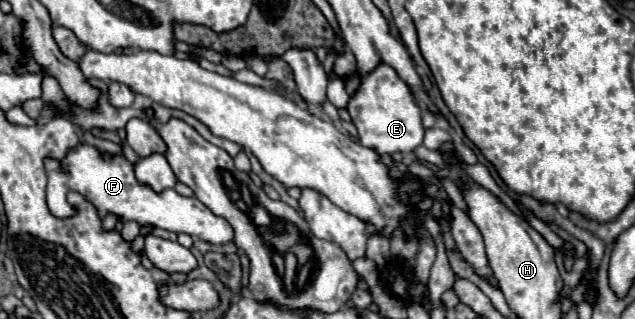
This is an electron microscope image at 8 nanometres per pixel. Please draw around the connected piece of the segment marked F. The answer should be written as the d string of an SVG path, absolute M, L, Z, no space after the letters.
M86 142L78 144L76 148L72 148L68 152L68 156L58 162L58 160L46 160L46 172L48 172L48 190L46 190L46 196L48 196L48 208L52 210L54 216L58 218L68 218L74 214L74 208L68 204L66 200L66 192L68 190L76 190L80 192L86 200L90 200L98 214L104 218L108 212L114 212L116 216L120 216L122 220L136 220L140 226L156 226L156 228L166 228L170 232L186 232L194 238L200 238L200 240L206 240L210 244L228 244L232 242L232 228L228 224L228 220L224 220L222 216L216 216L212 212L208 212L208 208L204 208L204 204L200 204L200 200L196 198L184 198L180 196L176 190L164 190L160 194L156 194L152 188L148 186L142 186L136 176L134 176L134 170L132 170L132 164L122 158L122 156L112 156L112 160L104 160L102 158L102 152Z

